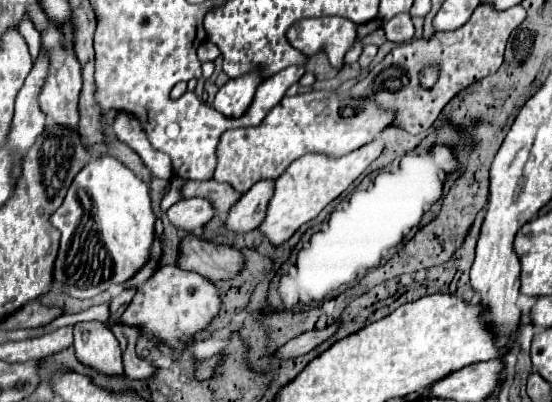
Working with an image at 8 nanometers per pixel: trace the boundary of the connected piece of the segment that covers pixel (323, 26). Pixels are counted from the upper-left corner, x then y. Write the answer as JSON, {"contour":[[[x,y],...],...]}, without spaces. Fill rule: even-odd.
{"contour":[[[313,17],[293,23],[287,39],[297,43],[297,51],[301,51],[305,57],[322,50],[333,67],[343,69],[345,51],[355,41],[355,29],[357,25],[343,17]]]}

